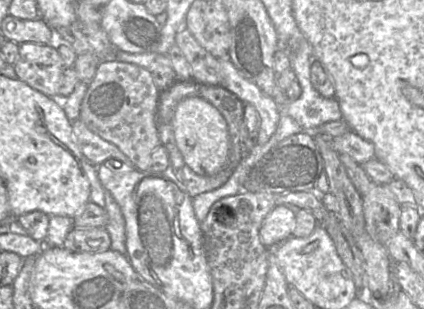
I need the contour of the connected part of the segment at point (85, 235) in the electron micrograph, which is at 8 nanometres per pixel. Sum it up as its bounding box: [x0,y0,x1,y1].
[62,227,111,253]

